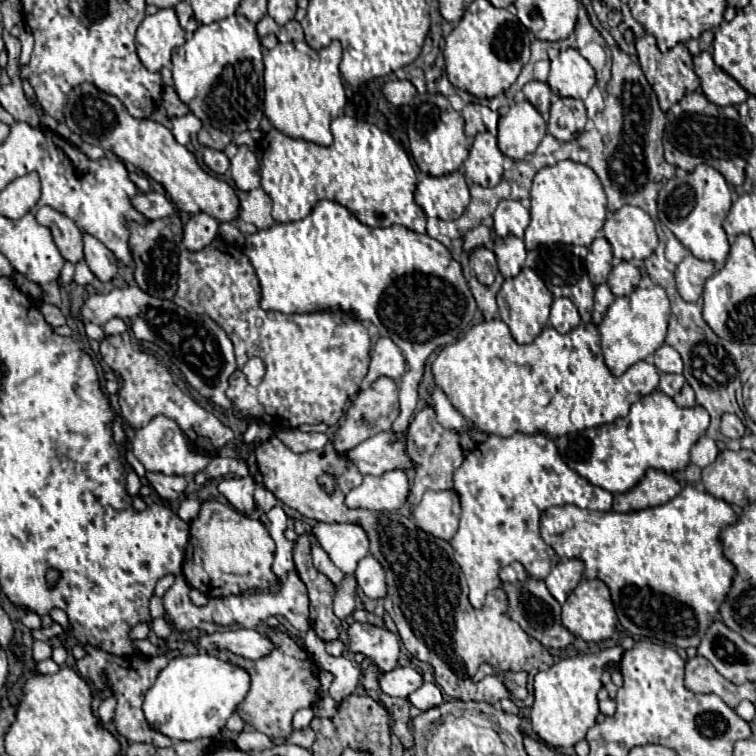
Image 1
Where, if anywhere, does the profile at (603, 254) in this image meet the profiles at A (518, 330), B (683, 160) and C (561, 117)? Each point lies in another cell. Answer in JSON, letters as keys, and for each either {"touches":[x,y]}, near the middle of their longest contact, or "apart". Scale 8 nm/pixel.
{"A":"apart","B":"apart","C":"apart"}

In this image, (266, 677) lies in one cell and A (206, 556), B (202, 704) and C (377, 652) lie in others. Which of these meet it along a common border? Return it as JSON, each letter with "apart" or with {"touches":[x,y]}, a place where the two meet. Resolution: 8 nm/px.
{"A":"apart","B":{"touches":[246,674]},"C":"apart"}

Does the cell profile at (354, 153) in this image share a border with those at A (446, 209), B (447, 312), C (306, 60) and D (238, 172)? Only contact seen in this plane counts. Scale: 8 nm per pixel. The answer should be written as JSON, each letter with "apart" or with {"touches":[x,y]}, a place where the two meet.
{"A":{"touches":[416,202]},"B":{"touches":[354,216]},"C":{"touches":[307,139]},"D":{"touches":[260,178]}}

